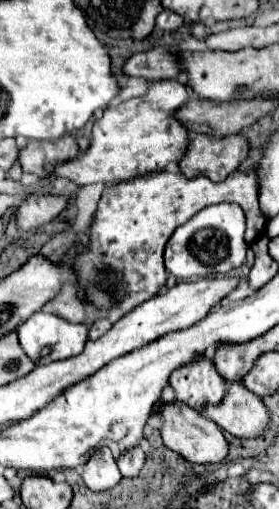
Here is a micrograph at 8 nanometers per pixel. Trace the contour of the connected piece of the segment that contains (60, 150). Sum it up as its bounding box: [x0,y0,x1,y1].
[19,135,79,177]

